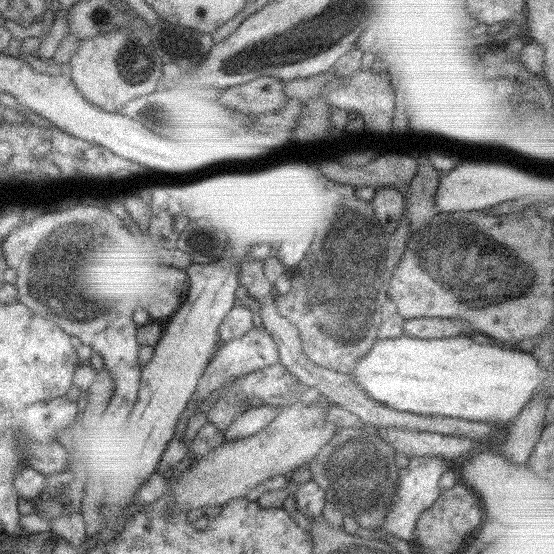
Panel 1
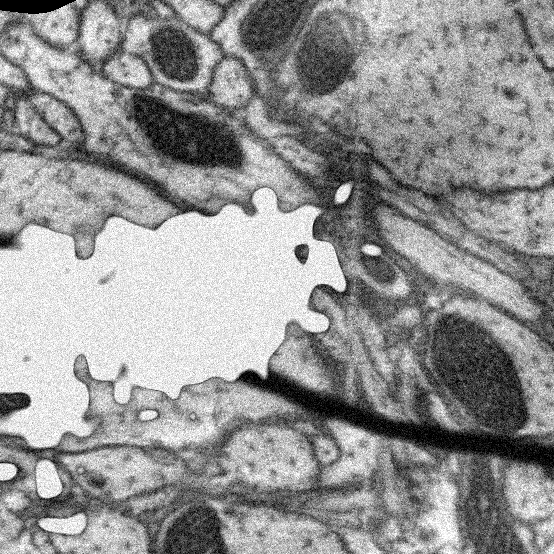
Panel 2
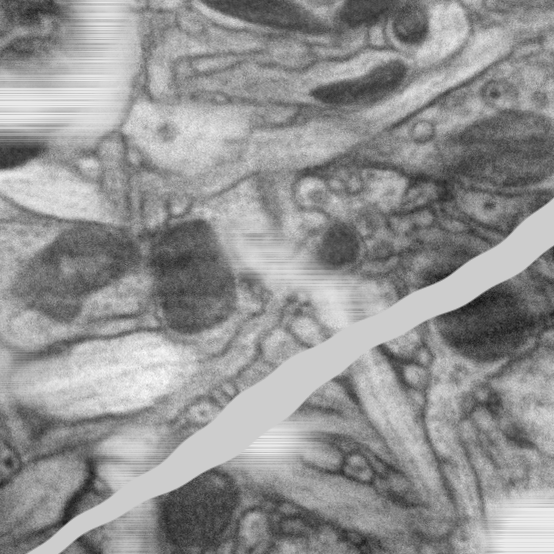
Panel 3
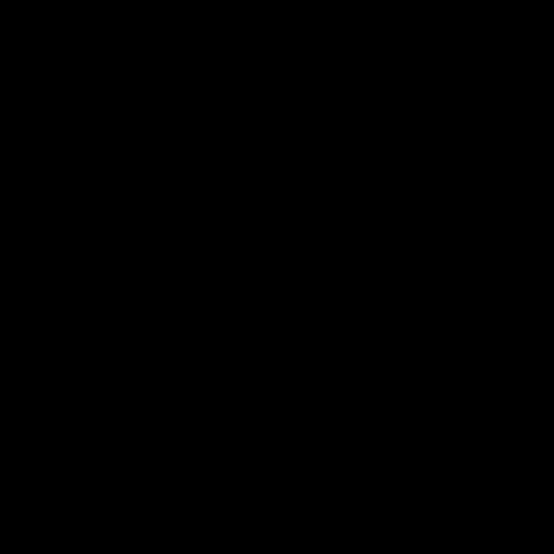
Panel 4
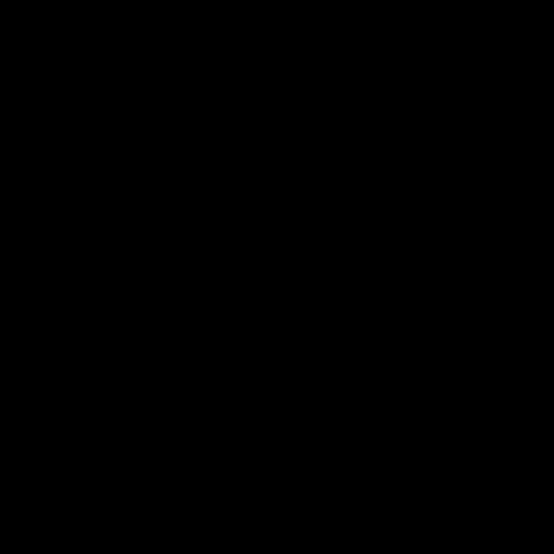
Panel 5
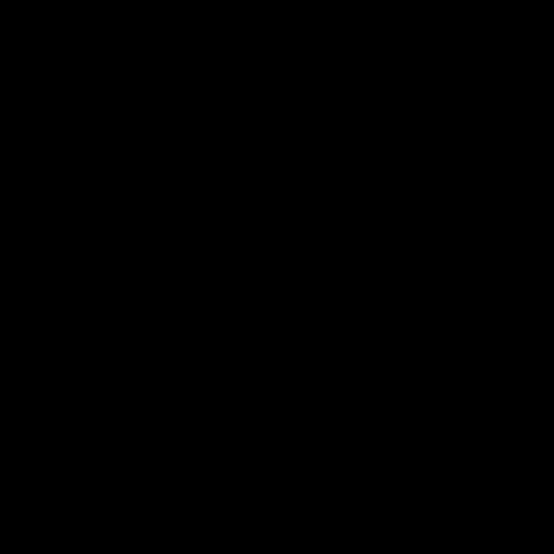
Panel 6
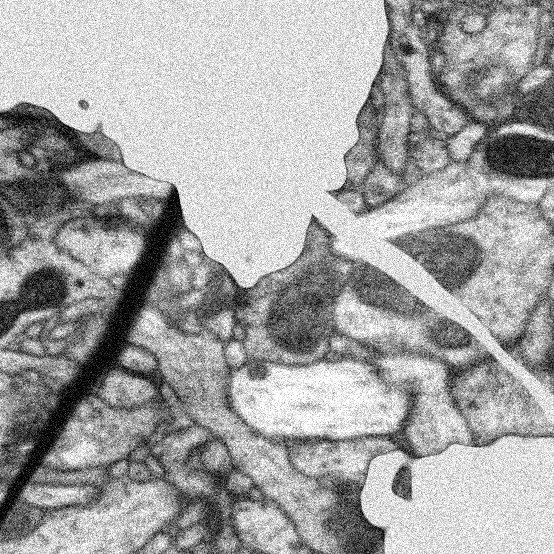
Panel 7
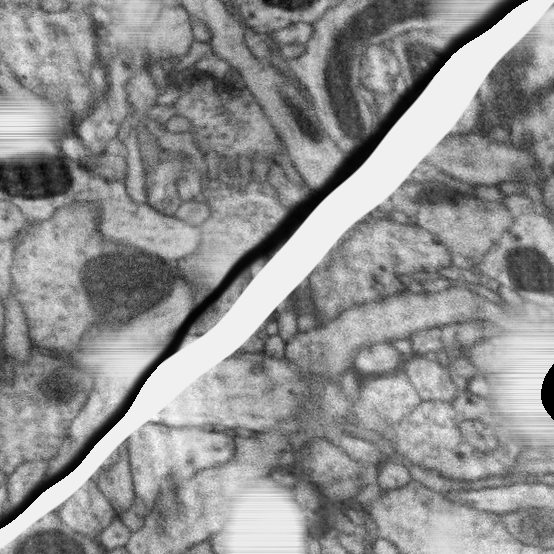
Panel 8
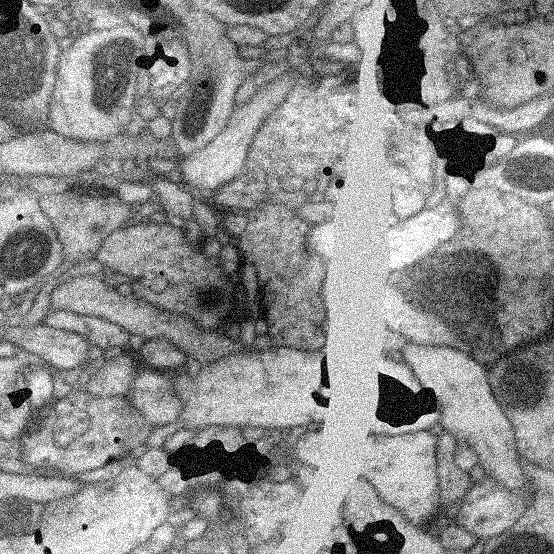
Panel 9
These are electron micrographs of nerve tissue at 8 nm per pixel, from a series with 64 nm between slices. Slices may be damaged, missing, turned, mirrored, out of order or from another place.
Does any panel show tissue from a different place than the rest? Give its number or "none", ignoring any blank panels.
2

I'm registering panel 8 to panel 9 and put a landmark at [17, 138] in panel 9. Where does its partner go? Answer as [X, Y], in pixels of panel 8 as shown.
[521, 144]

